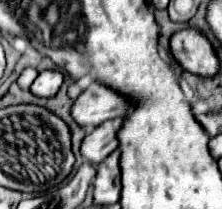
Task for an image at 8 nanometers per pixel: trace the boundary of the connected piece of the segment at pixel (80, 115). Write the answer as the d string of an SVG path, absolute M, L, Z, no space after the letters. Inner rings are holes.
M94 82L94 84L90 84L90 88L86 88L76 98L76 102L70 108L70 114L78 126L90 130L110 118L124 116L128 112L128 108L130 108L130 104L126 102L126 98L122 98L114 90Z

